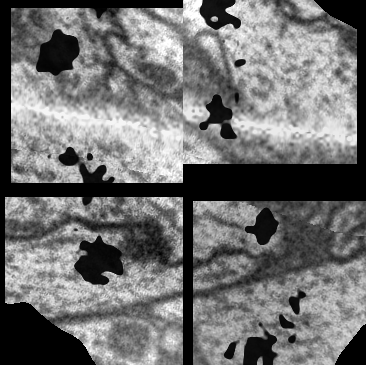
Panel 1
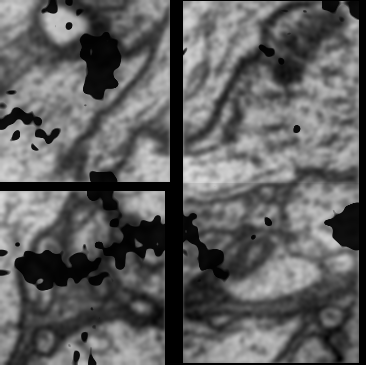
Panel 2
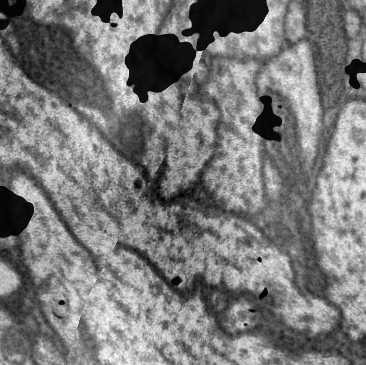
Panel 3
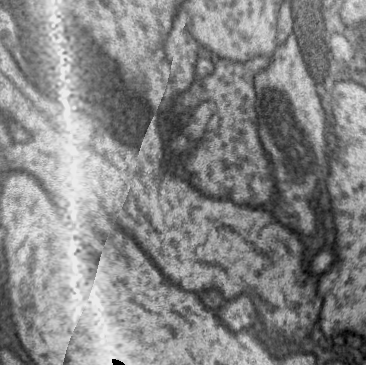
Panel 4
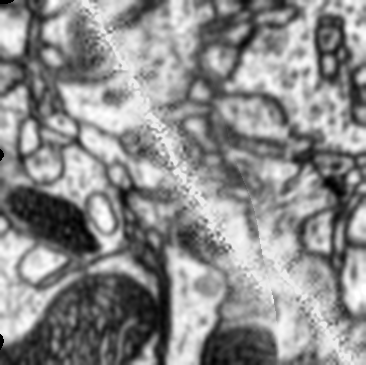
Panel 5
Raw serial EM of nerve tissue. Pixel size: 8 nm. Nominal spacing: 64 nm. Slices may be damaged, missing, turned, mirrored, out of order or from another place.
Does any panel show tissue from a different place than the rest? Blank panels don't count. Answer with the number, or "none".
5

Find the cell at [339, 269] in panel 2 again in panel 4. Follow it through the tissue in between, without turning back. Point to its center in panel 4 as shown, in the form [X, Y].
[286, 23]

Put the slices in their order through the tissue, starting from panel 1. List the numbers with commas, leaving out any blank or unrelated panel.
1, 2, 3, 4

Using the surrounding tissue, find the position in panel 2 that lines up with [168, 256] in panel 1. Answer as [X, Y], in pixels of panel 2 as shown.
[154, 115]

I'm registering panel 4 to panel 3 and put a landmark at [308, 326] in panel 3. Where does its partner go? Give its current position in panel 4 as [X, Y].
[292, 315]

